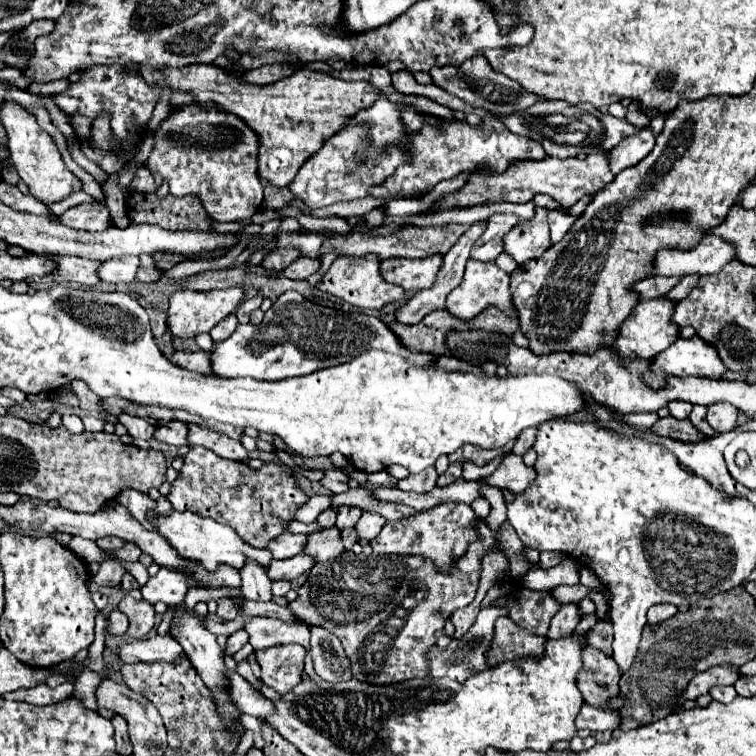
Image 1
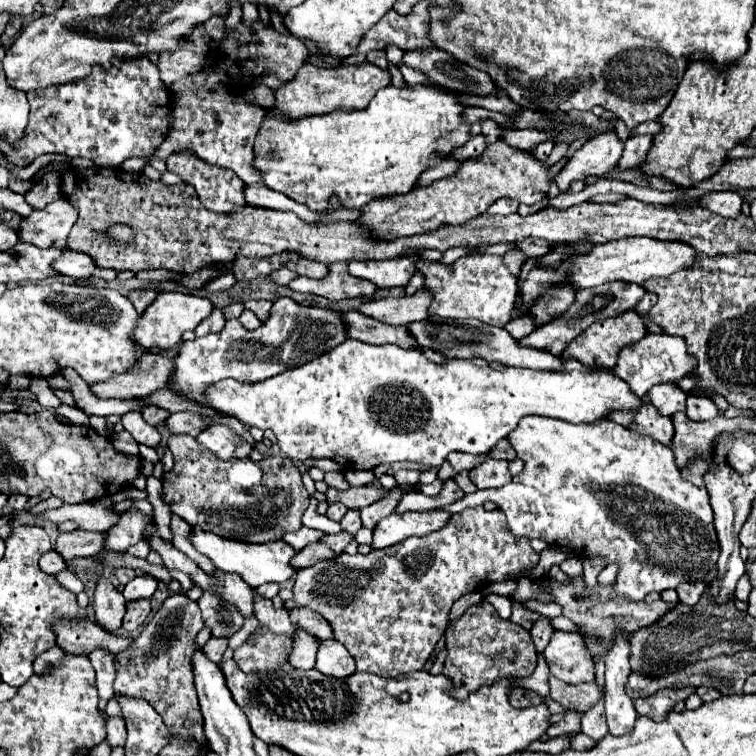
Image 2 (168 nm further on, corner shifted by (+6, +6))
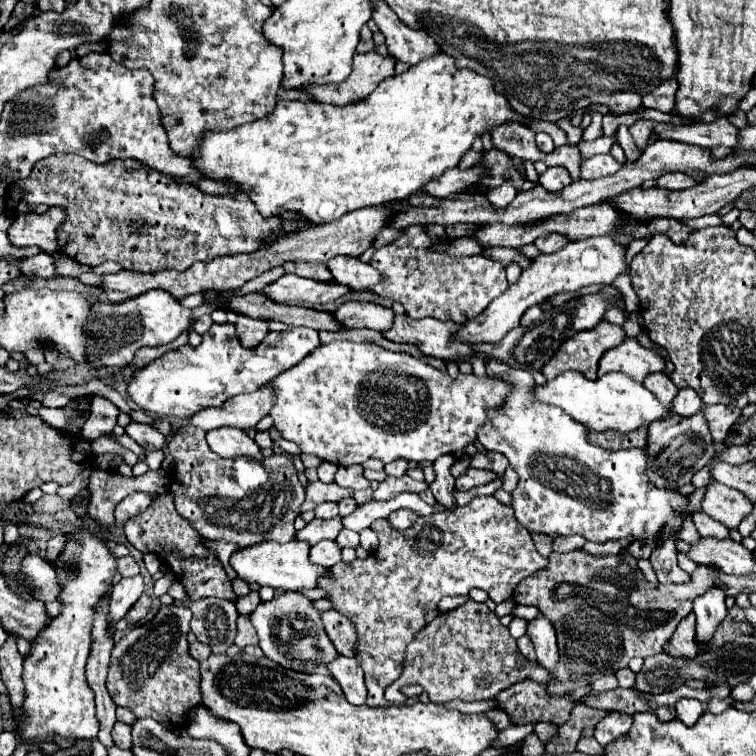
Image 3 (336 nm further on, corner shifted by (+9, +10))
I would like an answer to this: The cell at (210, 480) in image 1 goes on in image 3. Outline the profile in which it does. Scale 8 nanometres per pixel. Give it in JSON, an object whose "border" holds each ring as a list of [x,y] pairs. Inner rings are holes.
{"border":[[[192,425],[180,427],[168,441],[168,453],[174,457],[174,475],[168,491],[174,497],[178,513],[202,535],[214,541],[236,543],[240,547],[260,541],[288,543],[294,539],[294,519],[300,515],[300,505],[306,499],[306,491],[298,481],[298,473],[292,465],[292,457],[274,453],[264,459],[262,465],[268,473],[268,481],[254,491],[240,489],[234,479],[234,459],[216,455],[206,443],[206,431]]]}

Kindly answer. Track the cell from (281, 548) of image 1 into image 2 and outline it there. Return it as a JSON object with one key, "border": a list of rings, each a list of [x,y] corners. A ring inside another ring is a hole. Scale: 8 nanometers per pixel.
{"border":[[[301,527],[301,529],[299,529],[299,531],[295,531],[295,533],[285,533],[285,537],[283,537],[283,539],[285,539],[285,541],[287,541],[295,551],[301,551],[305,545],[319,541],[323,535],[325,535],[323,531]]]}

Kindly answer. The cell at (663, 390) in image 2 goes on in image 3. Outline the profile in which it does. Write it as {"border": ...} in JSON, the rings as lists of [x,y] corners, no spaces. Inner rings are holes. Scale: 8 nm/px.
{"border":[[[666,373],[648,375],[648,377],[644,379],[644,385],[652,391],[652,395],[654,395],[664,407],[672,407],[672,401],[674,401],[674,397],[676,397],[678,391],[680,391]]]}

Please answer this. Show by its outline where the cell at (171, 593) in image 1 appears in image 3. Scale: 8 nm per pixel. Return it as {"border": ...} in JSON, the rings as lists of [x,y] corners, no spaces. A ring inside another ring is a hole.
{"border":[[[142,575],[120,579],[112,589],[112,623],[124,617],[124,613],[138,601],[138,597],[144,593]]]}

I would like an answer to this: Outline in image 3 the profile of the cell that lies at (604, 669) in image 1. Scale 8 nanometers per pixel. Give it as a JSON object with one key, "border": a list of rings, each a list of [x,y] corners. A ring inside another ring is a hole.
{"border":[[[538,615],[534,621],[528,621],[528,631],[536,649],[536,661],[546,667],[548,671],[558,665],[558,639],[554,625],[544,617]]]}

